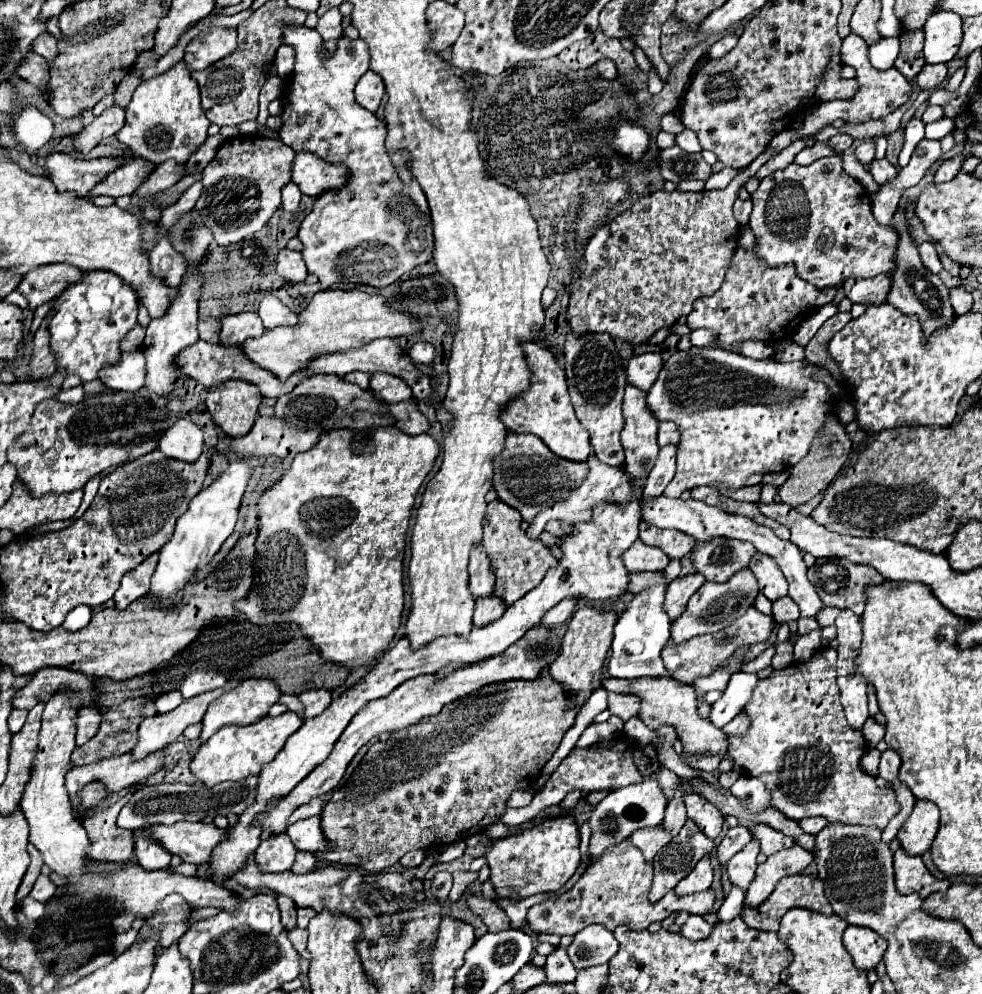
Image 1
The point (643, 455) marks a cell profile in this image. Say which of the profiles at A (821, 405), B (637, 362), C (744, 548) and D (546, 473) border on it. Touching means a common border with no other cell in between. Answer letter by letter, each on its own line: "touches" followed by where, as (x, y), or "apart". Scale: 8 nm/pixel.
A: touches (650, 407)
B: touches (637, 387)
C: apart
D: apart

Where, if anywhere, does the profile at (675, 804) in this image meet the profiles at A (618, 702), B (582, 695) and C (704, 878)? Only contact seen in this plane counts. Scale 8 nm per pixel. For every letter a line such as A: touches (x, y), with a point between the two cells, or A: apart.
A: apart
B: apart
C: apart

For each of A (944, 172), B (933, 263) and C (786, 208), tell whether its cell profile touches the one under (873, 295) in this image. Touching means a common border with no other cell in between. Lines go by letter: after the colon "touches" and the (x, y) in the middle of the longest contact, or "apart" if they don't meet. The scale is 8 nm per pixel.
A: apart
B: apart
C: touches (866, 277)

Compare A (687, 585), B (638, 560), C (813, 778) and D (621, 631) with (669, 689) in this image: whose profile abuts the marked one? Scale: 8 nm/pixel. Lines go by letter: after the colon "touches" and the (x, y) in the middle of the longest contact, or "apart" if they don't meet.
A: apart
B: apart
C: touches (726, 743)
D: touches (650, 678)

